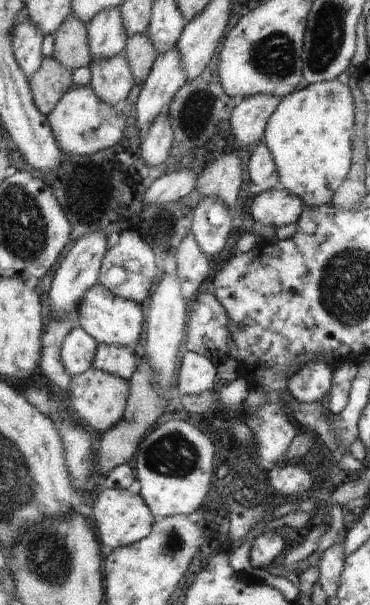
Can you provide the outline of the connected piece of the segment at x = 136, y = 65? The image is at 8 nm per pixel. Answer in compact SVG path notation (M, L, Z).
M148 34L136 35L128 38L128 46L124 58L130 65L134 80L138 84L145 84L154 70L159 54L150 42Z

